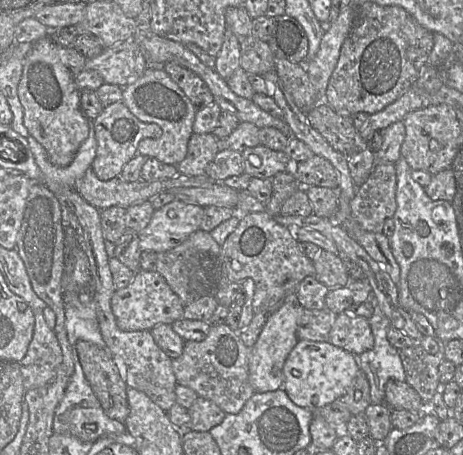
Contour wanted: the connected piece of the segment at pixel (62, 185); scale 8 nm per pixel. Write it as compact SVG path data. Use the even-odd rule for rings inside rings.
M93 121L89 123L89 135L79 148L74 160L67 167L58 167L51 163L45 149L31 135L27 138L44 185L57 197L63 208L63 193L78 188L78 181L91 168L94 161L97 141Z

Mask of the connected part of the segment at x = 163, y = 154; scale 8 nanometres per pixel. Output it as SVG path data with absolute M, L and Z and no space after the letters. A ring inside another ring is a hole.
M150 66L143 75L123 88L123 102L142 122L155 123L162 129L162 136L157 139L145 138L138 144L138 154L176 166L187 155L188 142L193 132L196 108L164 71L162 66Z

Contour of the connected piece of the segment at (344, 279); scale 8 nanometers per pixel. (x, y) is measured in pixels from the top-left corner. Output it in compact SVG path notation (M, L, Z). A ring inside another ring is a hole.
M321 249L312 260L315 278L329 289L347 285L350 280L343 258Z

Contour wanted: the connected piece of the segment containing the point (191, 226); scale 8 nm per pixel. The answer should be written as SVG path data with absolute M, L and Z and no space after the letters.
M174 200L154 211L149 224L139 233L142 251L166 252L200 229L204 207Z

